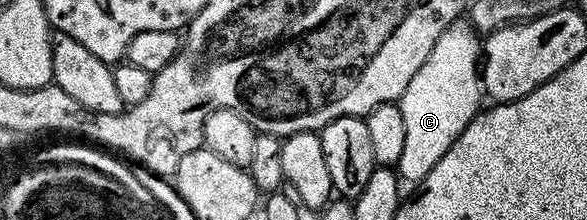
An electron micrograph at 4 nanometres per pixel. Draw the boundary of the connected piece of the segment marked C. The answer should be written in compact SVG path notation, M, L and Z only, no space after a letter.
M461 25L448 26L443 36L439 36L435 48L431 48L431 56L427 56L427 64L423 64L423 68L415 72L415 80L407 84L407 92L400 100L403 124L407 128L407 140L403 144L403 156L399 156L395 169L406 183L409 181L420 184L425 181L431 168L439 164L441 157L464 132L482 105L479 34L472 25Z

